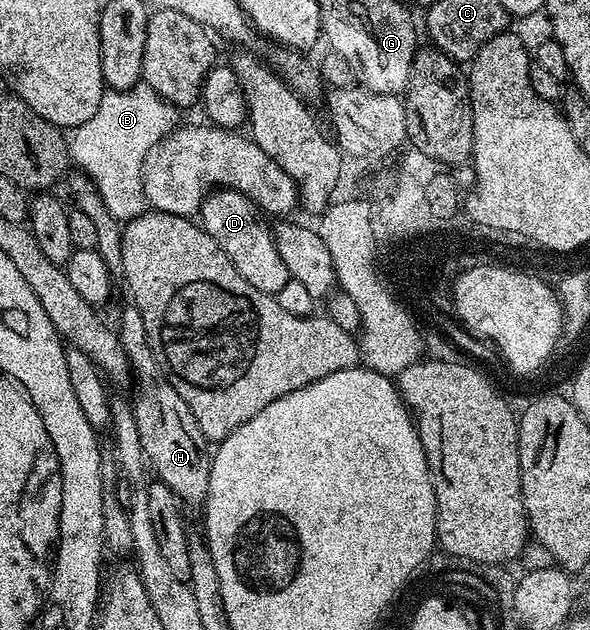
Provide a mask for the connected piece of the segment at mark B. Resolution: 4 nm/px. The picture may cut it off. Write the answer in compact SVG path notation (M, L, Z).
M142 81L137 87L131 87L125 91L105 90L102 105L98 105L94 117L90 117L90 121L86 121L71 132L71 162L75 166L77 163L80 166L77 168L92 180L92 184L98 189L102 201L106 203L106 209L114 218L127 221L144 214L146 210L144 197L145 162L155 147L176 130L181 122L180 115L181 112L173 103L168 103L162 97L158 97L158 93L154 93L154 89L150 89Z

